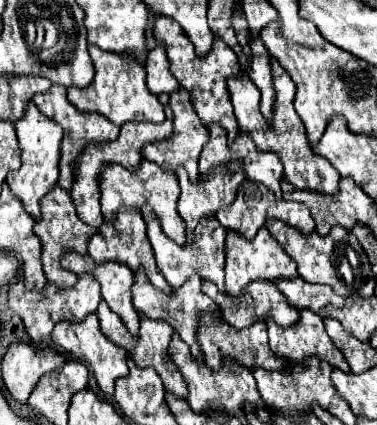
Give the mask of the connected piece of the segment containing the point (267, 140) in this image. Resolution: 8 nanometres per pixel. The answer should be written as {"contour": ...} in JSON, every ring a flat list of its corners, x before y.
{"contour":[[271,61,271,73,273,73,275,95,277,95,271,125,265,121,265,117,261,117,259,91,251,83,251,79,247,75,243,79,235,79,235,77,229,79,231,103,235,107,235,117,237,117,241,133,249,135,253,139,253,143,257,145,257,149,271,151,271,153,279,155,279,159,281,159,281,163,285,167,285,181,291,183,295,189,313,189,313,191,323,193,323,195,337,195,341,177,337,177,337,171,321,155,313,153,311,147,309,147,303,121,297,115,297,111,293,109,293,81,287,77,285,69,281,69,275,61]]}

